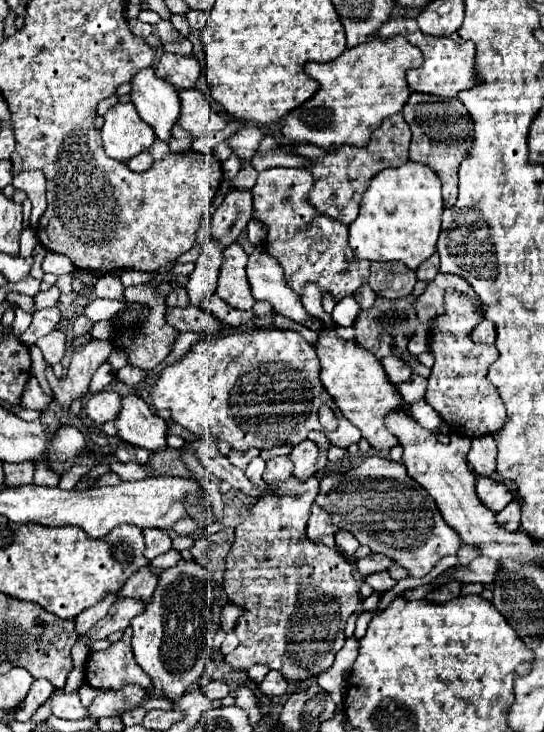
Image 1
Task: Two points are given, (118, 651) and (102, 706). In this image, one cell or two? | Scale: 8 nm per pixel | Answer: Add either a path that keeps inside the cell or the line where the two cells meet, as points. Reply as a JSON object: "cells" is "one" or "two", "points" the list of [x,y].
{"cells":"two","points":[[99,690],[118,690],[121,689],[123,686],[129,684],[138,684],[139,686],[142,686],[142,689],[144,691]]}

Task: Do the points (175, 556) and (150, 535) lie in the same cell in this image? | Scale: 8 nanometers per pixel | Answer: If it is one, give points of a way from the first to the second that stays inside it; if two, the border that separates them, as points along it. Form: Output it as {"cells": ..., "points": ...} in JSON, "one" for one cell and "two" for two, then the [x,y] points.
{"cells":"two","points":[[150,561],[152,561],[153,559],[157,558],[162,554],[169,552],[169,550],[172,549]]}

